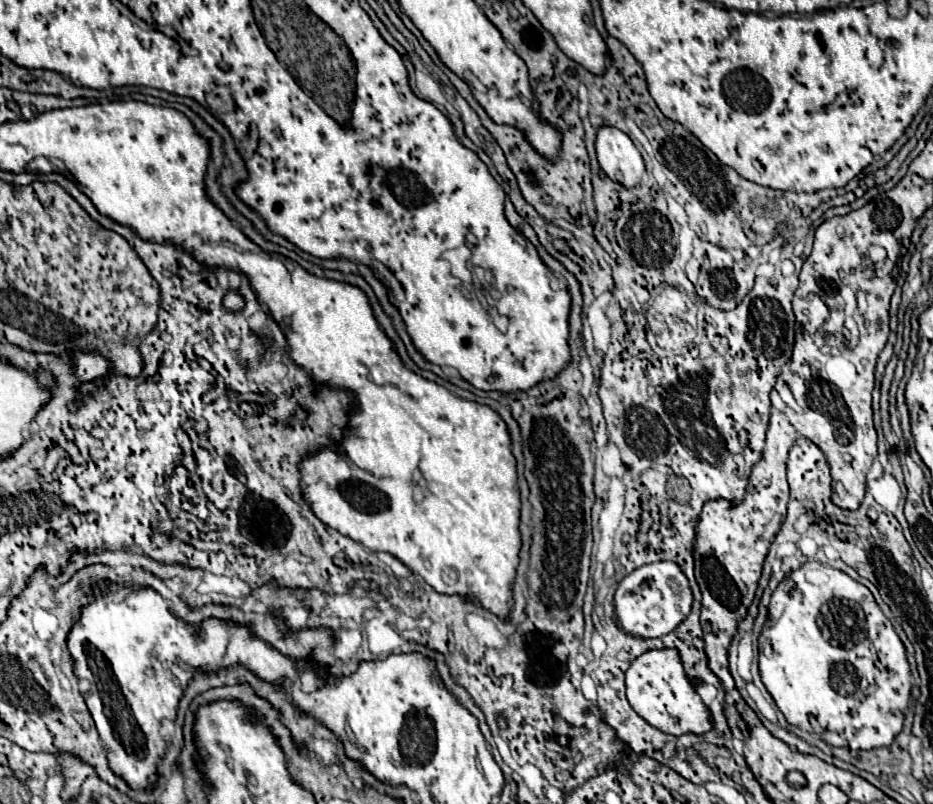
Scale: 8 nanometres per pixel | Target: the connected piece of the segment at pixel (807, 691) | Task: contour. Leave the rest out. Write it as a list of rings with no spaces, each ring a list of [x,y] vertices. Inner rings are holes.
[[[811,560],[777,586],[771,596],[769,614],[775,618],[775,624],[759,636],[759,670],[765,688],[787,722],[801,730],[817,732],[831,746],[847,746],[853,750],[889,746],[903,728],[913,678],[905,646],[889,618],[877,606],[873,594],[845,572]]]

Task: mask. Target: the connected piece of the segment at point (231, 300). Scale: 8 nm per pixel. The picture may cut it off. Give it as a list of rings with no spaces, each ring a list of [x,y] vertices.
[[[229,288],[229,290],[225,292],[225,296],[223,296],[223,306],[225,306],[227,310],[241,312],[241,310],[245,308],[245,300],[243,300],[243,296],[239,294],[237,288]]]

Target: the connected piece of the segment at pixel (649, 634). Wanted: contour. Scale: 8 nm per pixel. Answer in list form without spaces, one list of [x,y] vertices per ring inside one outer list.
[[[653,562],[633,570],[619,582],[615,592],[615,614],[621,628],[639,638],[659,638],[675,630],[691,612],[693,592],[687,576],[675,562]]]

